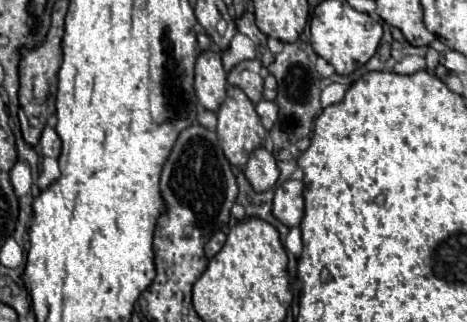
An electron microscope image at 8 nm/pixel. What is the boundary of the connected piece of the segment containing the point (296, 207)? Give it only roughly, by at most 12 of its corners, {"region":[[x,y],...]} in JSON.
{"region":[[300,180],[276,188],[272,214],[288,228],[300,226]]}

